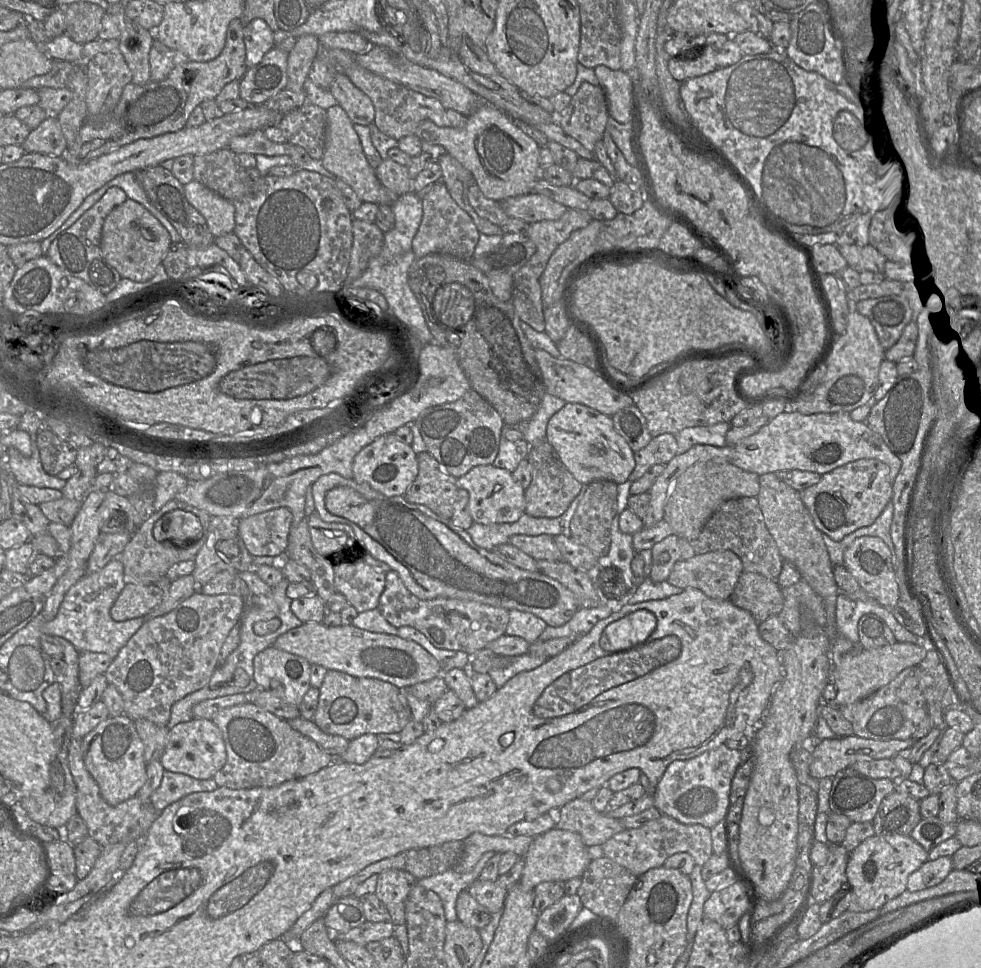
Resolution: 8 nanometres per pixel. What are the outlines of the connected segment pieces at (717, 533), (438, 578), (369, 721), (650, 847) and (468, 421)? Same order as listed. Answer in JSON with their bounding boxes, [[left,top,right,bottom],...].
[[690,497,783,581],[311,473,580,627],[313,670,407,742],[602,815,713,877],[415,389,504,478]]

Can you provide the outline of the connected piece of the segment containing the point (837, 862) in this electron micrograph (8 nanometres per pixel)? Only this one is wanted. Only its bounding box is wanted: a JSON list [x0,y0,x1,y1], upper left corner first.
[812,844,849,903]

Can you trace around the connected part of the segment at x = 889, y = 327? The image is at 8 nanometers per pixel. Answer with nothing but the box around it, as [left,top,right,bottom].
[855,295,911,350]

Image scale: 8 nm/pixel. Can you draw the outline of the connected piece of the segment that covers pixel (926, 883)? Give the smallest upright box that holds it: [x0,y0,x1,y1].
[906,857,953,892]

